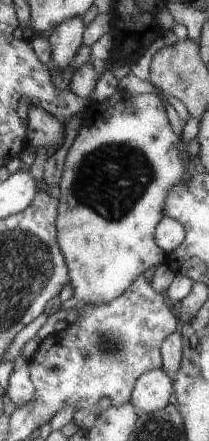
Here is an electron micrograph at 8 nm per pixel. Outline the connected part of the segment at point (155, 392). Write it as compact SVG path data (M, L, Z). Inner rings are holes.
M162 368L147 370L134 383L128 402L137 412L154 412L164 408L172 394L171 378Z

